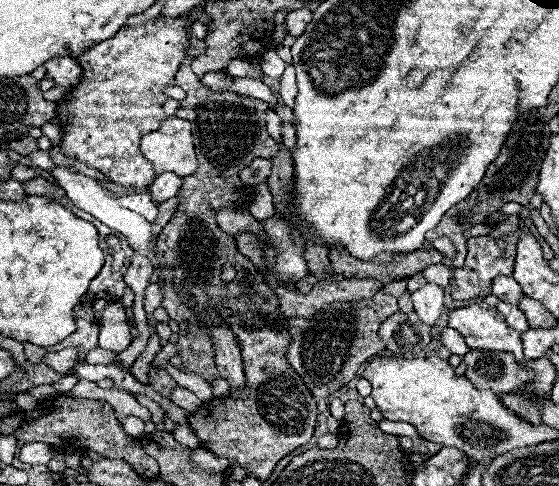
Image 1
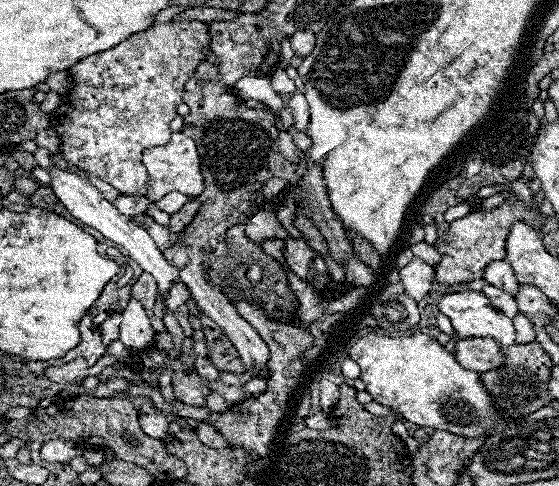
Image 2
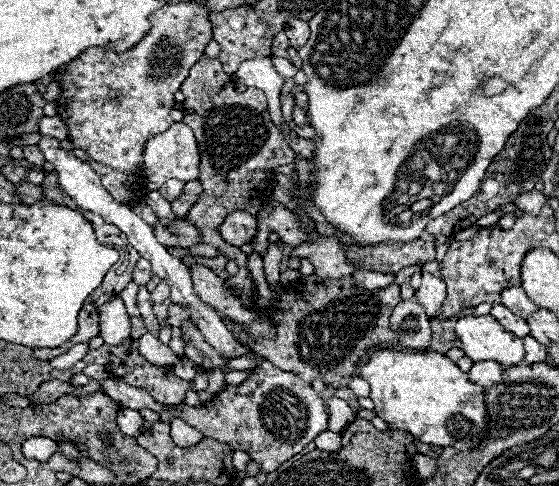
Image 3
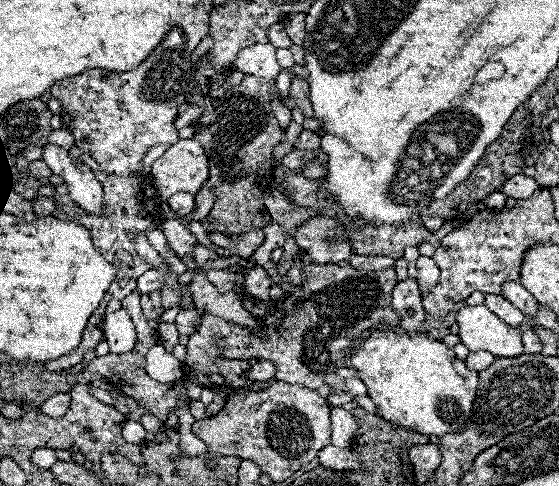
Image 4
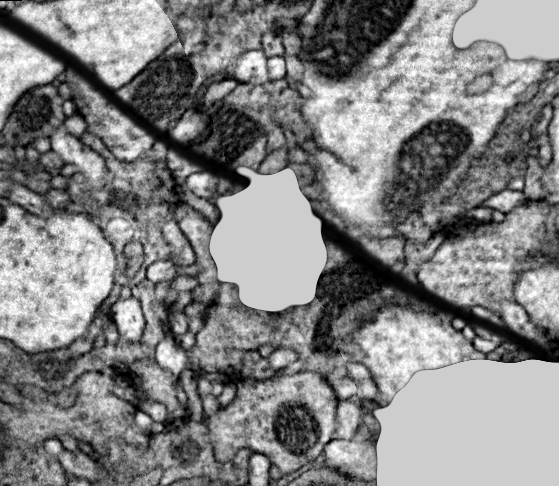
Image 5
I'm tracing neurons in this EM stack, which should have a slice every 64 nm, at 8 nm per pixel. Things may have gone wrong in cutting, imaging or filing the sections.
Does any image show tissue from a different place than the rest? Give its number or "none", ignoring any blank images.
none

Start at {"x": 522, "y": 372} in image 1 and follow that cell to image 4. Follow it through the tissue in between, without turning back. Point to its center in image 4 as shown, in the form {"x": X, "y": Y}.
{"x": 480, "y": 361}

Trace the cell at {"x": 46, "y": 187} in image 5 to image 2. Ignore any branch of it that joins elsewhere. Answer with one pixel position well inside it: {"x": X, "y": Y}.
{"x": 5, "y": 180}

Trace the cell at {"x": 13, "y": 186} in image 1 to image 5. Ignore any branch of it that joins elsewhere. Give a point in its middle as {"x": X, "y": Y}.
{"x": 59, "y": 199}

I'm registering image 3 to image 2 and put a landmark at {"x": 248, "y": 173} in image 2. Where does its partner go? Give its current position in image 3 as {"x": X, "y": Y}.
{"x": 241, "y": 156}

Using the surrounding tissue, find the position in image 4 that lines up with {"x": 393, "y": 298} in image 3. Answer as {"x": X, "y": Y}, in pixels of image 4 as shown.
{"x": 388, "y": 285}

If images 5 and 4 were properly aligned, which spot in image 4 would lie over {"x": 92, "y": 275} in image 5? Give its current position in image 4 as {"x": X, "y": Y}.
{"x": 82, "y": 287}

